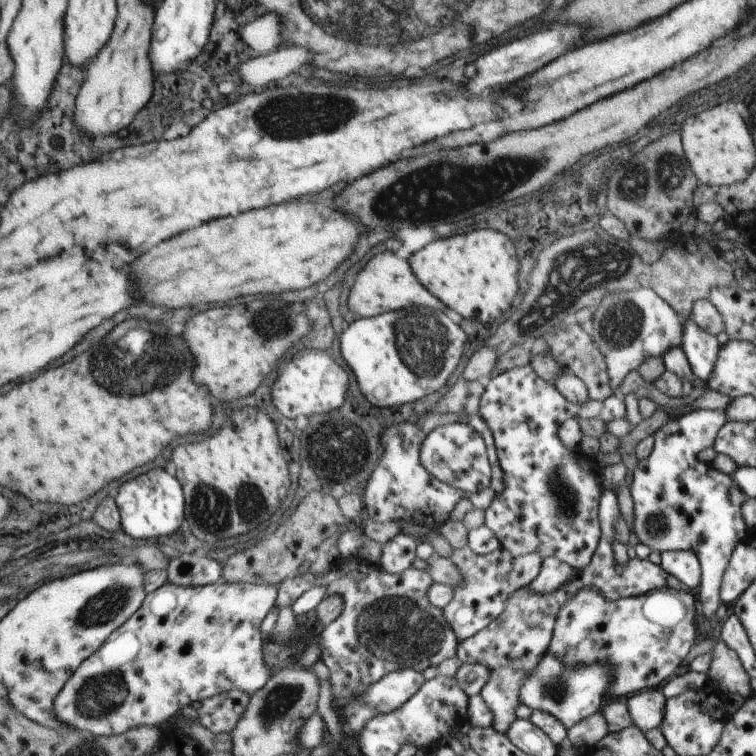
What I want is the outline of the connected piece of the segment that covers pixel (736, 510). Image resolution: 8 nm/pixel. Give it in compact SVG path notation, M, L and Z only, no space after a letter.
M697 409L663 424L651 434L654 440L651 452L637 461L629 486L633 502L631 528L638 542L659 553L689 551L700 557L703 574L697 598L707 621L726 610L720 600L722 578L732 551L748 530L742 514L747 494L730 475L695 458L699 450L712 446L725 421L723 411Z

